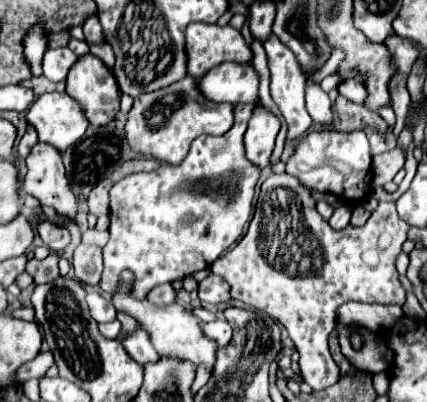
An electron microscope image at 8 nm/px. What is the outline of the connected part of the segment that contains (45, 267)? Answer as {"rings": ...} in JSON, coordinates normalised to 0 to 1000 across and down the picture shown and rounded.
{"rings":[[[122,629],[108,644],[89,649],[89,644],[70,644],[61,654],[61,674],[75,684],[80,709],[98,709],[98,704],[122,704],[136,689],[136,634]]]}

